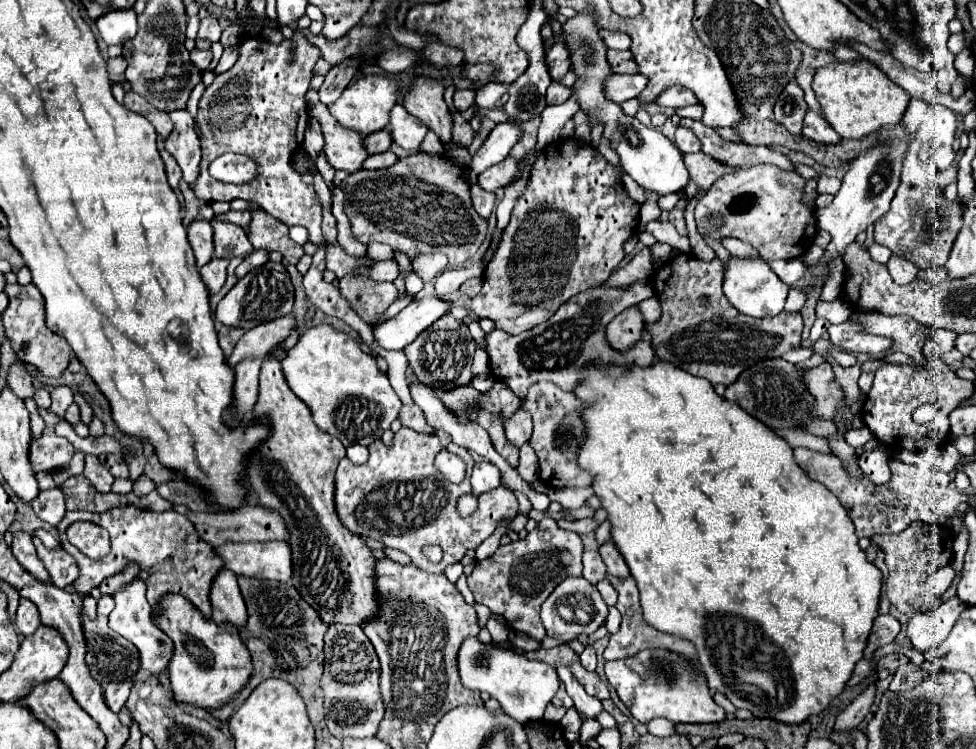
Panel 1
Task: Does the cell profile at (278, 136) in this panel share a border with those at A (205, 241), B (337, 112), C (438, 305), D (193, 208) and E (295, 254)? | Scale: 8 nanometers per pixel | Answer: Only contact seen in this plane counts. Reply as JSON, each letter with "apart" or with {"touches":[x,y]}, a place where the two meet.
{"A":"apart","B":"apart","C":{"touches":[371,336]},"D":{"touches":[198,197]},"E":{"touches":[270,213]}}

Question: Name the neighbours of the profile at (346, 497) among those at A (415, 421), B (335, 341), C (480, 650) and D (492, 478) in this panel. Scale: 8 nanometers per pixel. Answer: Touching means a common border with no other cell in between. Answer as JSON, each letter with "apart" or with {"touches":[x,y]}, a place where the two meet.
{"A":{"touches":[417,431]},"B":{"touches":[373,441]},"C":"apart","D":{"touches":[489,489]}}

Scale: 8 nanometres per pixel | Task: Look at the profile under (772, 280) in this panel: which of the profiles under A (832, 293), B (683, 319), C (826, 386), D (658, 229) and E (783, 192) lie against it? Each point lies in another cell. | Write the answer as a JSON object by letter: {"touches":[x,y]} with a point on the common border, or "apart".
{"A":"apart","B":{"touches":[735,307]},"C":"apart","D":"apart","E":{"touches":[763,257]}}

